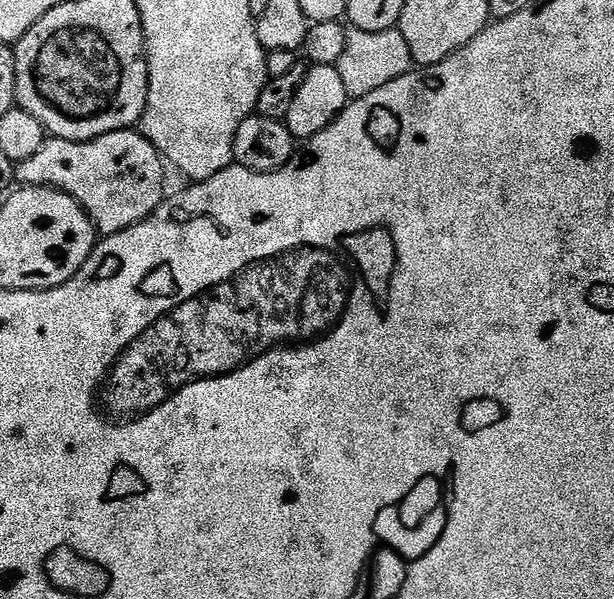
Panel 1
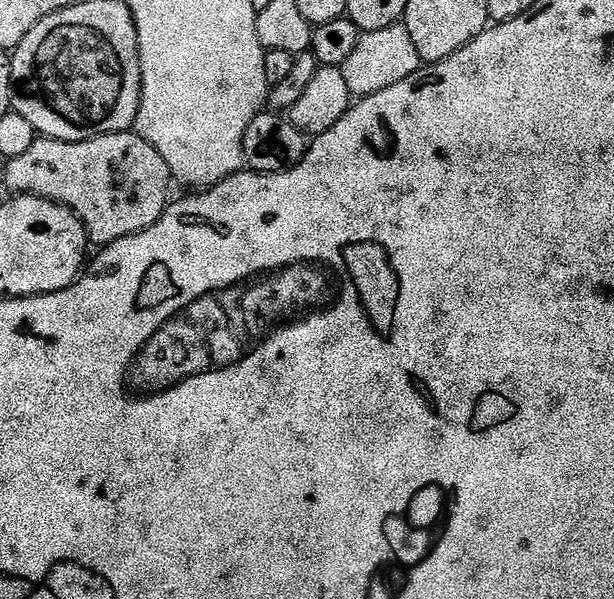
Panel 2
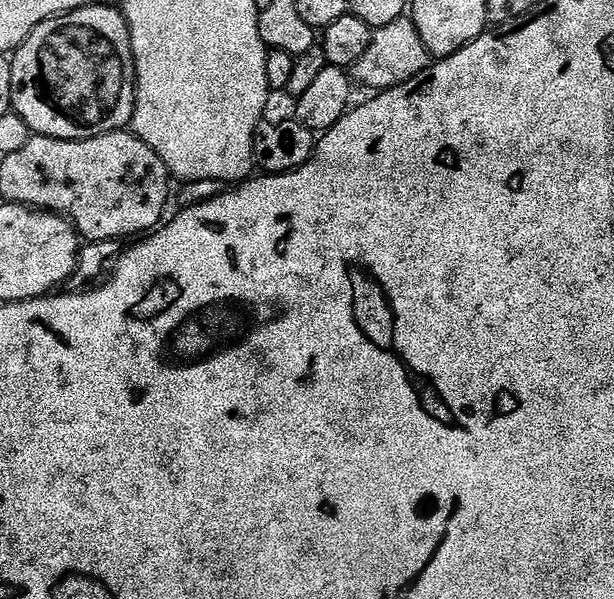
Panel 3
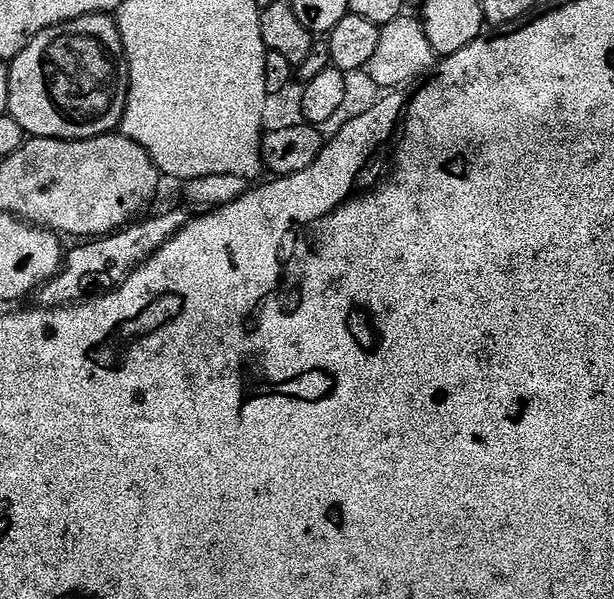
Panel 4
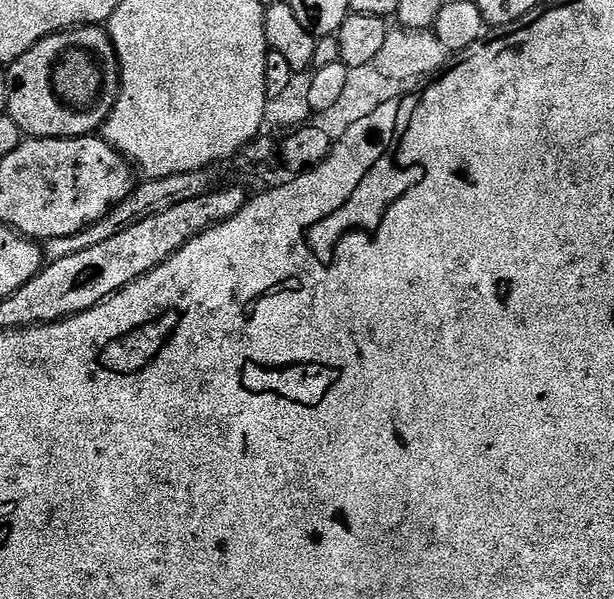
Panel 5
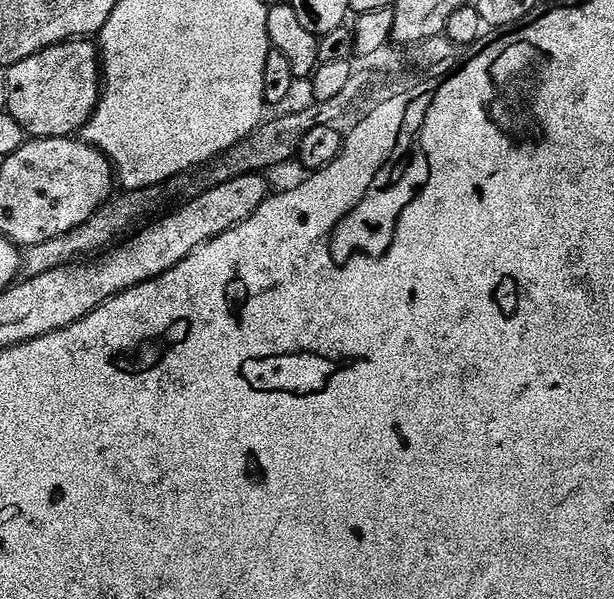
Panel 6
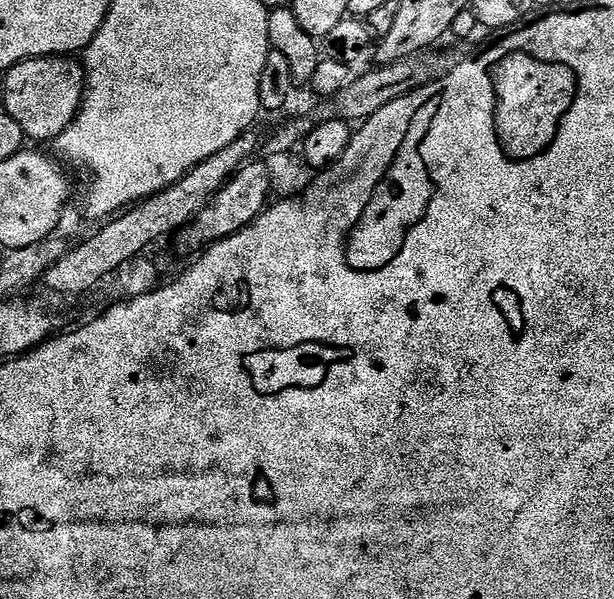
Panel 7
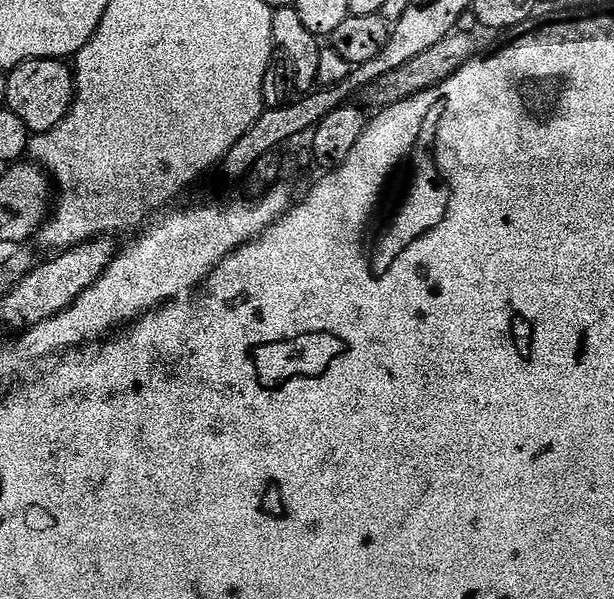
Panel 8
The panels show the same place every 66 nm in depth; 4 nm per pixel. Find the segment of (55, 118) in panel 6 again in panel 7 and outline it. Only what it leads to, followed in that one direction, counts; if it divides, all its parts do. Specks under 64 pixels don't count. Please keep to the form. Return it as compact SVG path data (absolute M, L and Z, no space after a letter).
M71 55L40 56L36 60L24 60L3 73L3 111L14 118L18 126L22 126L29 141L55 141L57 136L70 127L84 101L85 75L81 61Z

